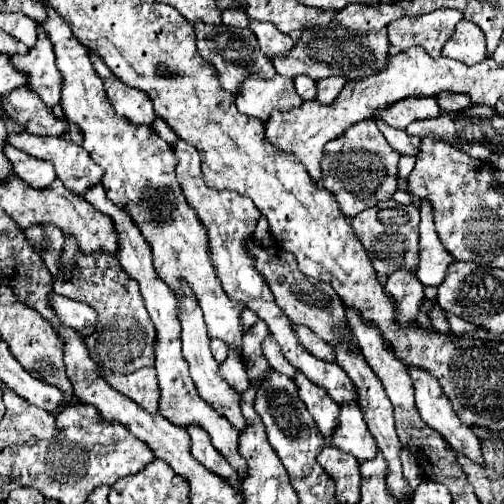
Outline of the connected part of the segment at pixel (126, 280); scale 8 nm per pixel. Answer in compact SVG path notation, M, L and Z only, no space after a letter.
M73 239L65 241L61 263L75 261L73 275L69 281L63 279L59 273L53 279L53 291L61 293L69 299L77 299L81 303L87 303L93 307L99 315L97 319L97 331L87 337L87 345L91 351L91 359L101 363L101 367L117 371L117 373L133 373L141 367L153 367L153 347L155 347L155 327L147 315L147 309L143 305L139 285L135 279L131 279L123 267L119 265L119 259L105 253L95 255L81 255L73 243Z

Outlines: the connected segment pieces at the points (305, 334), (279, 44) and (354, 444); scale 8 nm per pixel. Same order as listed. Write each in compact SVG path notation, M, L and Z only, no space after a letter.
M295 325L293 329L295 329L299 341L305 345L305 349L307 349L311 355L315 355L317 359L323 359L323 361L327 361L327 363L335 363L335 349L333 349L329 343L321 341L321 339L319 339L317 335L313 335L313 331L309 331L309 327L305 327L305 325Z
M251 21L249 29L255 33L261 51L267 57L277 57L277 55L289 55L289 51L293 49L293 39L285 33L281 33L277 27L273 27L273 23L261 23L261 21Z
M357 403L343 405L337 431L333 435L333 447L339 447L341 451L351 453L359 461L369 461L377 457L377 443L367 431L367 425L363 421L363 415L359 411Z

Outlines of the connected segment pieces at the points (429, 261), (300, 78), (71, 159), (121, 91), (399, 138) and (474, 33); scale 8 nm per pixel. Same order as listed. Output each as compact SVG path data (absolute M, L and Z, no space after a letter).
M421 199L419 203L421 211L421 225L419 225L419 269L417 269L417 279L423 285L441 285L445 279L445 273L453 259L441 247L441 239L437 239L435 223L433 223L433 209L429 207L427 199Z
M297 75L295 77L295 89L297 89L297 95L303 99L303 101L313 101L315 99L315 81L309 79L307 75Z
M23 131L9 135L7 143L19 147L21 151L25 151L37 159L51 161L55 165L57 179L61 179L61 183L79 197L85 197L85 191L89 191L89 187L93 187L93 183L101 183L101 167L97 167L97 163L93 163L93 159L89 157L89 153L79 145L67 143L67 141L57 139L57 137L33 137L33 135L27 135Z
M95 53L91 55L91 63L97 71L97 75L103 79L105 91L109 95L109 101L113 105L113 109L117 111L117 115L121 115L123 119L127 119L133 125L145 125L145 127L153 127L155 121L155 111L153 111L153 103L151 99L143 93L137 91L125 83L121 83L105 63L101 63L101 59Z
M377 119L375 123L377 123L377 127L383 131L383 137L389 141L389 145L391 145L395 151L399 151L399 153L409 153L409 155L417 155L421 139L411 137L411 135L407 135L407 133L401 131L401 129L393 129L393 127L389 127L387 123L381 123L381 119Z
M461 21L453 37L443 47L443 57L457 59L467 65L475 65L487 57L483 31L469 21Z

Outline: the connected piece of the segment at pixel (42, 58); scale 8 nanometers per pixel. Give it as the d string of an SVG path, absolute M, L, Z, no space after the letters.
M39 31L39 39L33 49L29 49L27 55L13 55L13 67L19 71L25 71L25 79L29 79L27 87L35 91L43 103L53 109L59 105L61 99L61 73L55 67L55 53L53 45L49 43L47 35Z

